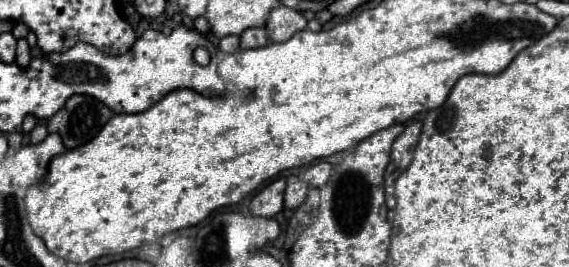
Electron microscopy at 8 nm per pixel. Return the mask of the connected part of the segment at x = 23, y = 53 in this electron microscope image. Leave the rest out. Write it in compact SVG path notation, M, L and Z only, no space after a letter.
M18 40L18 48L16 48L16 64L20 68L28 68L32 56L30 56L30 48L26 44L26 40Z

